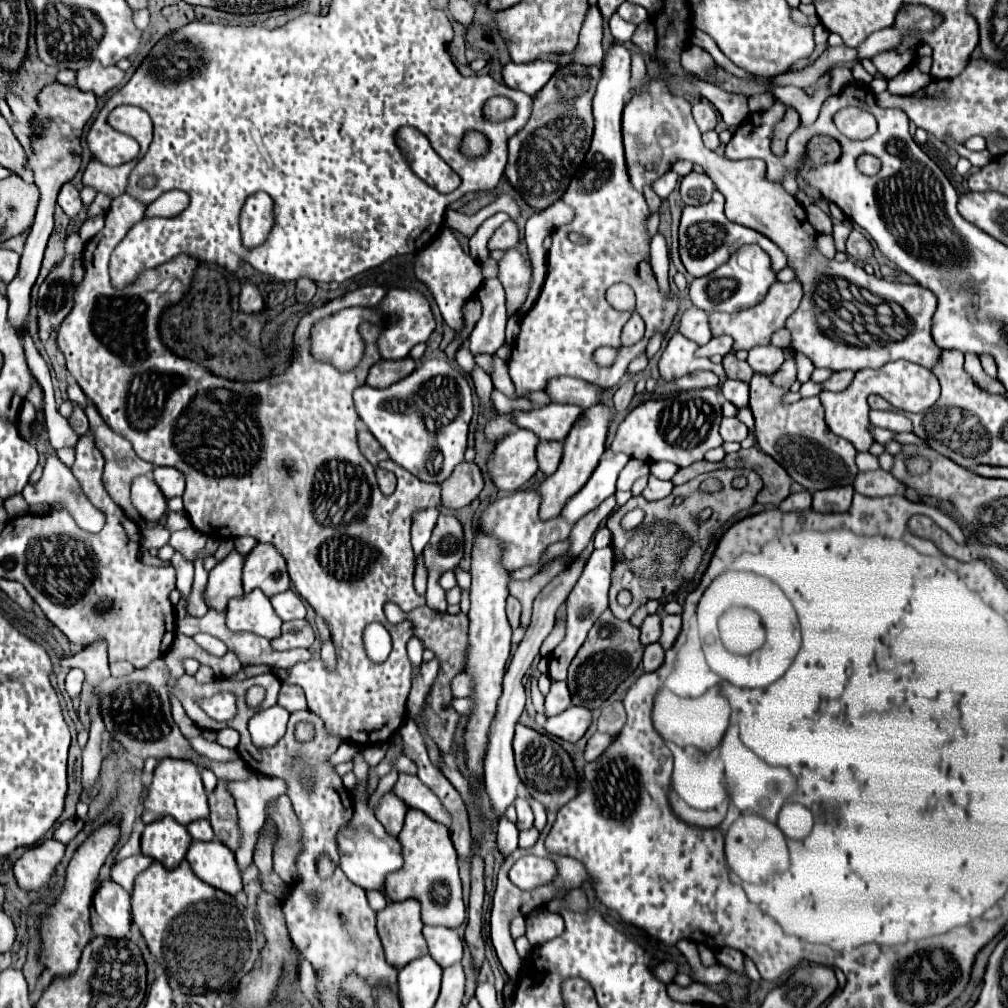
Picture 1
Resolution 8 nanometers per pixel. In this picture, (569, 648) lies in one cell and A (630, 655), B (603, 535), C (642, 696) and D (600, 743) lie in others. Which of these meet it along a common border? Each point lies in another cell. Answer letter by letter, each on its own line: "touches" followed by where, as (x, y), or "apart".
A: touches (582, 643)
B: touches (602, 547)
C: apart
D: apart

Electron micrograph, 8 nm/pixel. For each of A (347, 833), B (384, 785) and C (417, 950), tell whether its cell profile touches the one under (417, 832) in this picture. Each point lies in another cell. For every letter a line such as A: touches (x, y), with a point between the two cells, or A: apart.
A: touches (402, 864)
B: apart
C: touches (418, 903)

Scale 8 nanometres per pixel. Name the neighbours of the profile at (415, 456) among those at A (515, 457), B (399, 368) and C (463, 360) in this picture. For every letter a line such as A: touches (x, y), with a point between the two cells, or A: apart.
A: apart
B: touches (390, 385)
C: touches (461, 371)

